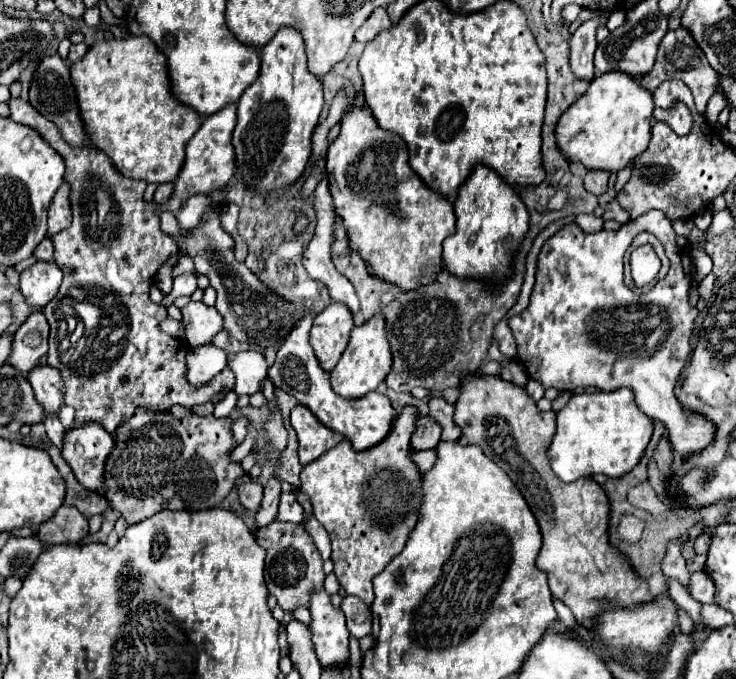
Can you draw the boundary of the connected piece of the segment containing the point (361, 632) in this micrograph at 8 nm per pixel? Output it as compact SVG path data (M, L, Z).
M344 597L342 601L342 613L346 615L346 623L348 623L348 631L354 637L364 637L372 631L372 613L370 607L364 605L358 597Z

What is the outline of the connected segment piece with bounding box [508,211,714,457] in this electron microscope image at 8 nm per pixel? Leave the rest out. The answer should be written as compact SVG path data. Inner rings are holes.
M648 211L644 215L640 215L636 221L630 221L626 225L622 225L618 231L598 231L598 233L584 233L576 223L570 223L570 225L564 225L558 233L554 233L540 249L540 255L538 255L538 267L536 267L536 283L534 283L534 289L532 289L532 295L530 295L530 303L528 307L516 315L516 317L510 317L508 319L508 327L516 339L516 347L518 347L518 361L524 365L526 373L534 379L538 379L546 389L548 387L556 387L558 391L574 391L576 387L598 387L602 391L616 391L616 389L622 389L622 387L628 387L634 391L634 397L636 397L636 405L640 407L640 411L644 411L648 417L656 417L660 419L664 425L666 425L666 431L668 431L668 439L672 443L672 449L678 457L686 457L686 455L692 455L692 451L700 451L702 447L706 447L708 443L712 443L712 423L706 421L704 417L700 415L688 415L682 411L676 395L674 395L674 387L676 387L676 381L682 373L682 367L686 365L686 359L692 351L690 347L690 335L692 335L692 327L694 327L694 311L692 305L688 303L688 289L690 289L690 281L692 281L692 263L690 263L690 247L688 247L688 241L686 239L680 239L676 235L676 231L672 229L672 221L668 221L666 215L662 215L660 211ZM640 231L650 231L652 235L656 235L656 239L664 245L666 249L666 255L670 259L670 271L668 275L658 281L654 285L652 291L646 291L642 295L636 295L632 293L626 285L624 285L624 275L622 275L622 259L624 259L624 253L626 253L626 247L632 243L632 239L640 233Z

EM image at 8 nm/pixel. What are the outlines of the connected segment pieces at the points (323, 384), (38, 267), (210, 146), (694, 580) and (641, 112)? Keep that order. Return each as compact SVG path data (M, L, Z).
M310 311L296 323L296 327L292 327L292 331L288 333L288 337L284 339L284 343L280 345L280 349L276 353L274 365L268 369L268 377L272 379L272 385L276 389L282 389L284 393L292 395L298 403L306 405L326 427L348 437L356 451L364 451L364 449L380 443L388 435L392 419L396 417L396 411L394 411L390 399L376 391L372 391L360 399L344 399L332 391L330 373L320 367L320 363L314 355L314 349L308 341L314 317L316 317L316 313Z
M36 261L32 267L22 271L20 291L32 307L44 307L60 289L64 275L54 261Z
M228 103L224 109L216 111L214 115L204 117L200 131L186 145L186 159L184 159L184 167L182 167L178 179L174 181L176 189L174 189L172 201L164 203L160 209L176 211L190 195L218 191L232 179L234 167L236 167L236 155L232 151L234 127L236 127L236 103Z
M696 571L690 577L690 595L700 603L714 603L716 601L716 585L712 583L706 571Z
M612 71L596 77L588 91L568 107L556 127L556 145L572 163L582 163L588 171L618 173L640 155L650 141L652 95L626 73Z

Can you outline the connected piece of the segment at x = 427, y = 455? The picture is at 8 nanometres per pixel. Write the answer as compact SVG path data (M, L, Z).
M436 449L420 451L420 455L414 453L412 459L414 459L414 463L418 465L418 469L420 469L422 473L426 473L426 471L430 471L430 469L434 467L434 463L436 463Z

